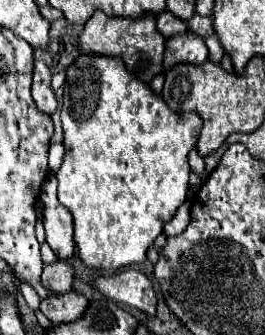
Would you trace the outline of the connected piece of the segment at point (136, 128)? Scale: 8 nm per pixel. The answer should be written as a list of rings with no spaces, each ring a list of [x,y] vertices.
[[[79,54],[71,66],[67,68],[67,80],[63,86],[63,106],[61,106],[61,120],[63,120],[63,132],[65,132],[65,156],[63,156],[63,164],[57,170],[57,196],[59,202],[73,214],[75,220],[75,244],[77,244],[77,256],[91,268],[95,270],[119,270],[127,264],[139,264],[147,258],[147,248],[153,244],[153,240],[163,232],[163,224],[169,222],[177,208],[185,202],[185,194],[192,187],[189,184],[189,162],[187,162],[187,154],[189,150],[197,144],[201,126],[203,126],[203,118],[193,114],[193,112],[183,112],[177,114],[173,110],[169,110],[169,106],[165,106],[165,100],[155,94],[145,82],[137,82],[137,78],[133,78],[131,74],[127,74],[125,64],[121,62],[121,58],[107,58],[101,54]]]

